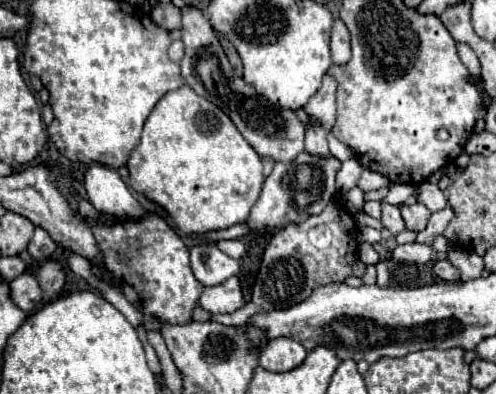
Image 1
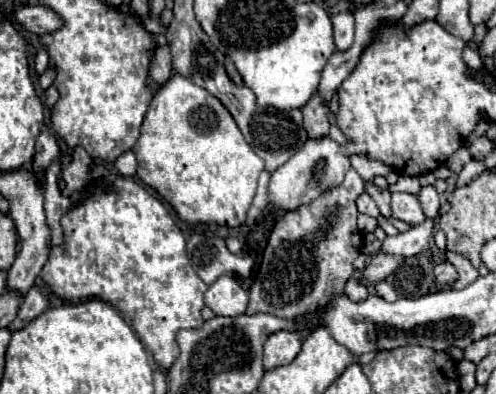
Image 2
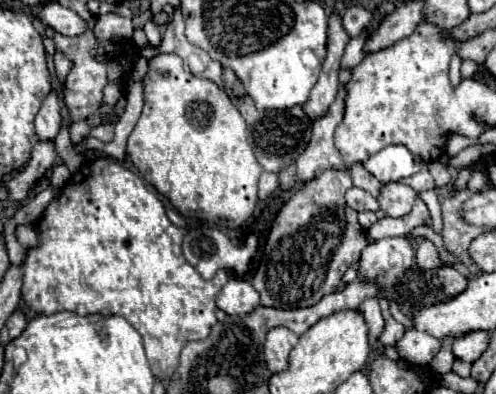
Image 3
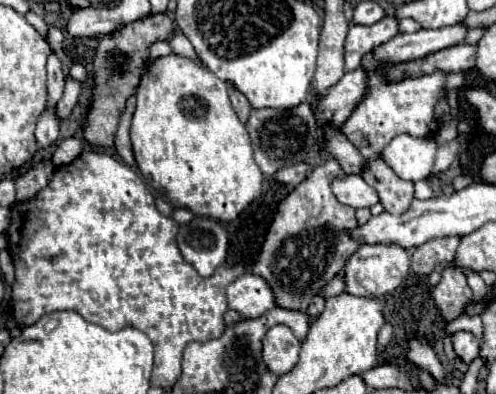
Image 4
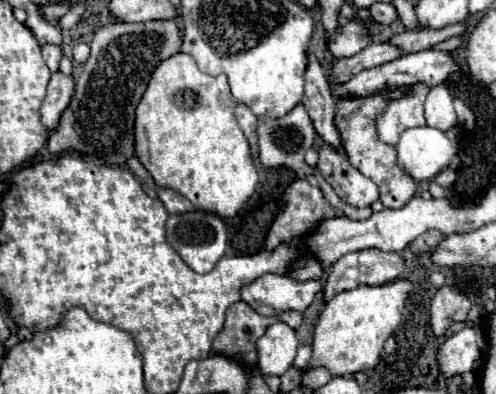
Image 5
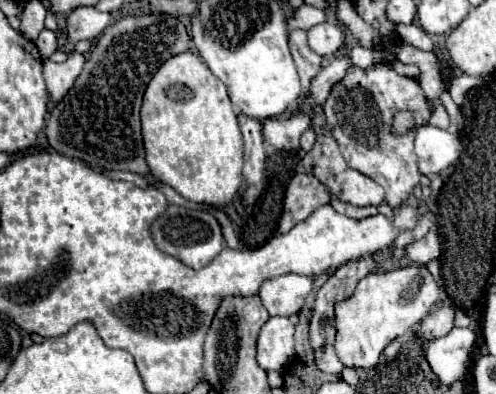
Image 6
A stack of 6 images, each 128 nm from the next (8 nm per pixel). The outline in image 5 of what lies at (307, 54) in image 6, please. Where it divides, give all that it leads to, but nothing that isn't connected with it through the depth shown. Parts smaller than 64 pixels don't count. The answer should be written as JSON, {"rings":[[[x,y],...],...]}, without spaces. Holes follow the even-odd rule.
{"rings":[[[310,52],[308,56],[308,70],[306,70],[306,92],[304,92],[304,106],[308,110],[308,116],[318,132],[318,136],[324,140],[324,144],[336,148],[340,154],[344,154],[340,132],[334,124],[336,116],[336,104],[330,94],[330,86],[326,80],[326,72],[320,64],[320,60]]]}

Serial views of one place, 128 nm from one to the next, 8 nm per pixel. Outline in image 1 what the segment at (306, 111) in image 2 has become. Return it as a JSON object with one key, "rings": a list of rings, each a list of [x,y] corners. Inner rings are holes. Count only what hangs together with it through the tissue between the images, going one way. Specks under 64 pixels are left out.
{"rings":[[[324,126],[306,130],[306,148],[304,150],[308,154],[312,154],[312,156],[330,156],[328,142],[326,142],[326,128]]]}

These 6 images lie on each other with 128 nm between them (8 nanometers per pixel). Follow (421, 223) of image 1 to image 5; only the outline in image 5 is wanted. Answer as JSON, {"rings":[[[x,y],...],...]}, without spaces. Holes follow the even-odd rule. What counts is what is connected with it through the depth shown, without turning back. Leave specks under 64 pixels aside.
{"rings":[[[398,88],[388,94],[376,94],[368,98],[348,98],[348,100],[336,102],[336,126],[340,130],[346,156],[352,166],[356,166],[364,176],[376,182],[376,186],[380,188],[380,200],[386,208],[402,208],[416,194],[416,188],[418,188],[418,182],[406,176],[402,168],[396,164],[394,146],[380,142],[376,136],[376,128],[374,128],[374,118],[386,108],[386,104],[392,98],[398,98],[402,94],[404,94],[404,88]]]}

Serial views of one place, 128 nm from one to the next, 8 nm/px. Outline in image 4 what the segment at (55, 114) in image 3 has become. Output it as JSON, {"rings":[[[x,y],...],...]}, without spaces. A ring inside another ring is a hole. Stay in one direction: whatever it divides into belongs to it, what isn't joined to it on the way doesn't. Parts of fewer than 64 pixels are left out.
{"rings":[[[52,52],[48,58],[48,100],[46,100],[46,108],[54,108],[64,92],[64,72],[62,72],[62,64],[60,58]]]}

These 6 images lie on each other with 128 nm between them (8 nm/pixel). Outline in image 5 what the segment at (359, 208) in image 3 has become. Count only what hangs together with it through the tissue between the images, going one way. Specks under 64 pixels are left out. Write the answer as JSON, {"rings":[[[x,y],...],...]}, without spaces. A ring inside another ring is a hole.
{"rings":[[[330,146],[320,148],[320,158],[316,166],[324,180],[334,188],[338,198],[350,206],[370,206],[378,200],[378,186],[362,176],[344,154]]]}

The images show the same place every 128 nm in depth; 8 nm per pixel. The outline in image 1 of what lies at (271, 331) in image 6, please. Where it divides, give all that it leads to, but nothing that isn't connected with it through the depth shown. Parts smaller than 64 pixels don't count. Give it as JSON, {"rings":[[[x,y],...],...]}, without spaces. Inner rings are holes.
{"rings":[[[292,338],[270,340],[260,352],[260,366],[270,372],[288,372],[306,360],[308,352]]]}

